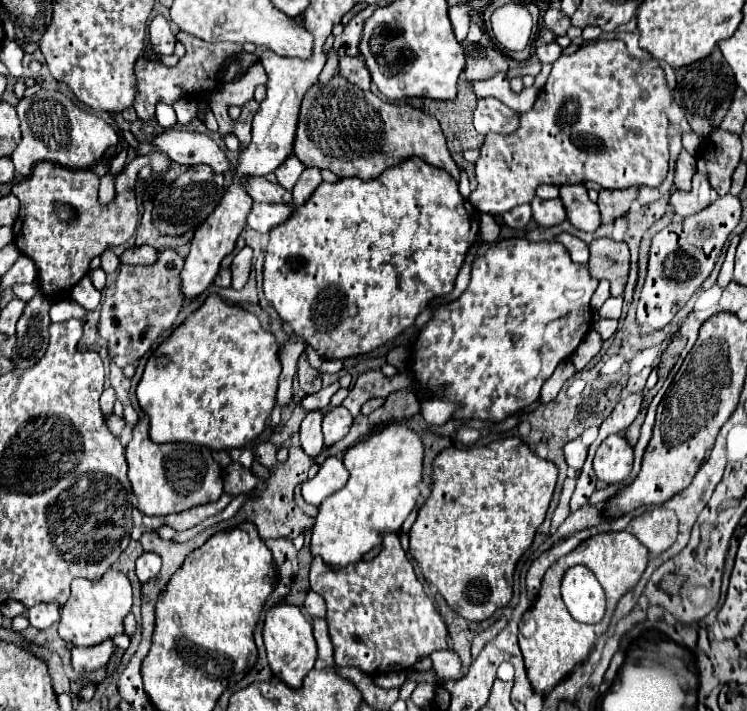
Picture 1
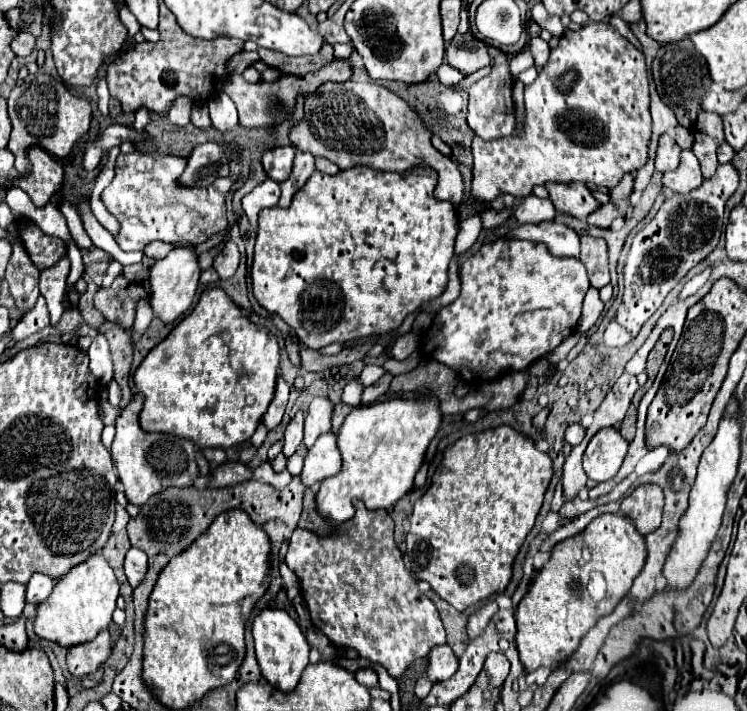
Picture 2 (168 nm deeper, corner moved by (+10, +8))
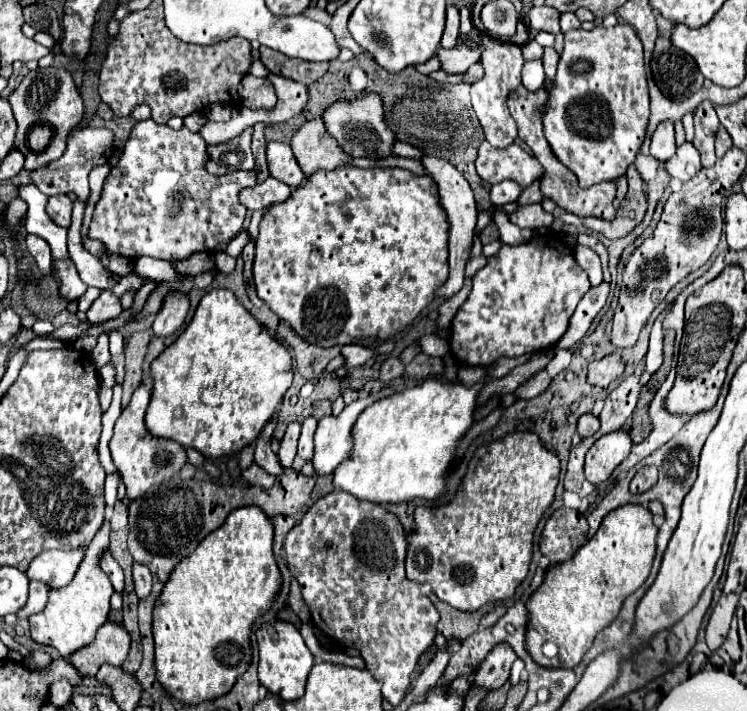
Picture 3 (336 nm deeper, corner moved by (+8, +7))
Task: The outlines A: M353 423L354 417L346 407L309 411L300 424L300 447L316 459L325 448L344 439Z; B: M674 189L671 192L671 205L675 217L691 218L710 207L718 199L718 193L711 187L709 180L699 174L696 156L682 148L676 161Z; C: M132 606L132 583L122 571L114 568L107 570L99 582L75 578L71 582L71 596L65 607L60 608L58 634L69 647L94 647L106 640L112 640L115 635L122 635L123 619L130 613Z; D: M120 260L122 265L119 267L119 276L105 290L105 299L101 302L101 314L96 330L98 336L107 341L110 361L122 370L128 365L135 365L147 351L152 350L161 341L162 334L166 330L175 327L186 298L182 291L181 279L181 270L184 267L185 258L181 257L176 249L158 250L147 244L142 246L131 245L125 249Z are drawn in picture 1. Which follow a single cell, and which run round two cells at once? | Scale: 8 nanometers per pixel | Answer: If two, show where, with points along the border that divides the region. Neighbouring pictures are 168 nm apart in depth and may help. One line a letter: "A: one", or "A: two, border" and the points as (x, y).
A: two, border (325, 411), (321, 421), (321, 431), (326, 447)
B: two, border (697, 171), (691, 180), (688, 191), (674, 189)
C: one
D: two, border (158, 250), (156, 258), (149, 264), (122, 264)

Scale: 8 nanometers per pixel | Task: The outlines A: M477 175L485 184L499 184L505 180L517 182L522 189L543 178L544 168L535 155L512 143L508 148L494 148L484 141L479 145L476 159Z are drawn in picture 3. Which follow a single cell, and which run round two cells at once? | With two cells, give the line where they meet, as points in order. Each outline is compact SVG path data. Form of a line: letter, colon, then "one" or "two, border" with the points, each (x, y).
A: one

